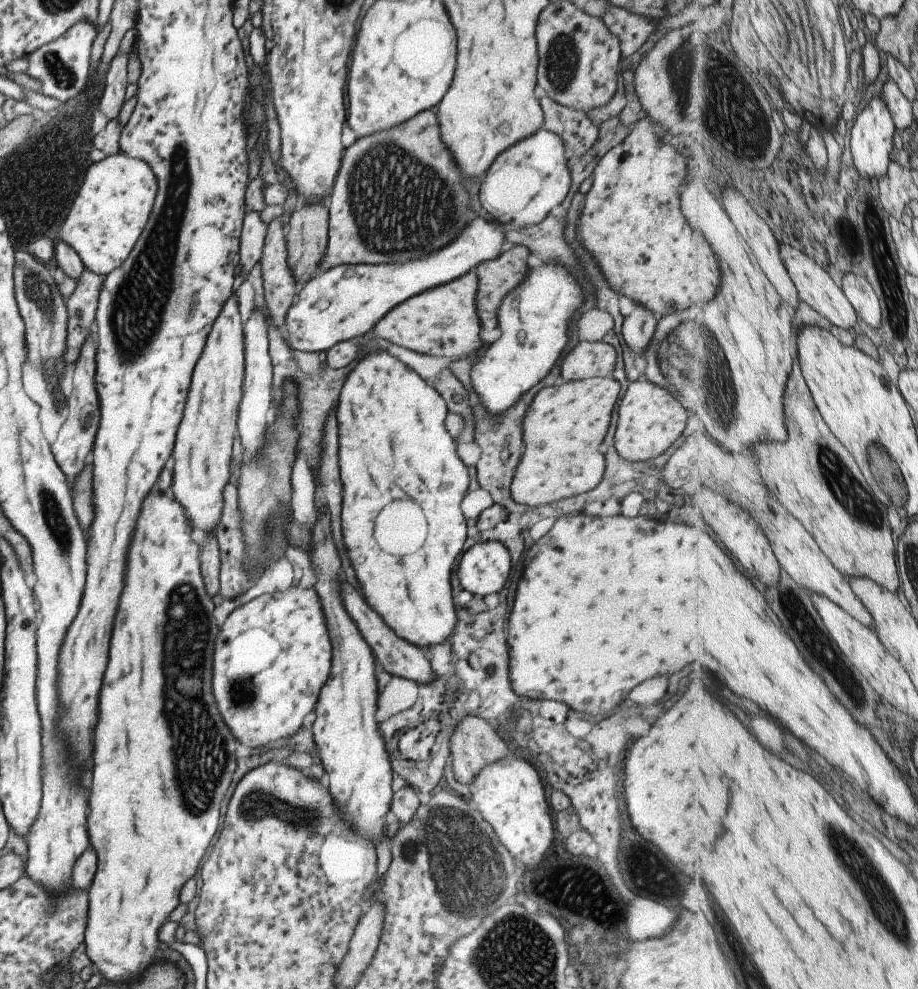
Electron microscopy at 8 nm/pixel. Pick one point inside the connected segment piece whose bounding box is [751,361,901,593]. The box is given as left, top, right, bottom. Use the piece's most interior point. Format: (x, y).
(812, 473)

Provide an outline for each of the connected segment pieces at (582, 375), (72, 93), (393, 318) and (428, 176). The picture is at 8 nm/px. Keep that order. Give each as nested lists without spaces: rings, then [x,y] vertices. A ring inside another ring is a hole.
[[[579,342],[563,356],[559,364],[559,374],[565,382],[607,377],[610,376],[615,363],[616,356],[613,354],[613,348],[607,346],[607,343]]]
[[[79,19],[55,40],[40,46],[27,56],[26,74],[35,80],[41,80],[41,84],[43,84],[39,93],[56,98],[66,105],[72,104],[78,98],[78,94],[86,85],[89,51],[95,36],[95,27],[87,19]]]
[[[476,270],[408,298],[386,312],[373,328],[375,336],[408,351],[441,359],[455,360],[481,346],[479,319],[475,308]]]
[[[419,112],[411,120],[357,138],[344,149],[326,209],[328,241],[318,265],[323,271],[357,262],[413,260],[455,238],[467,222],[467,194],[439,140],[435,114]],[[387,202],[393,206],[387,208]]]

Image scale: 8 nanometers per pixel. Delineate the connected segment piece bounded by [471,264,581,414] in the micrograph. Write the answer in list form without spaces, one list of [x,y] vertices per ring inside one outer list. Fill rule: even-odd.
[[[541,264],[529,272],[497,312],[501,336],[487,346],[483,356],[471,368],[471,384],[481,398],[481,404],[491,414],[501,414],[525,390],[537,384],[545,372],[559,360],[565,346],[565,324],[581,304],[581,290],[575,276],[557,264]]]

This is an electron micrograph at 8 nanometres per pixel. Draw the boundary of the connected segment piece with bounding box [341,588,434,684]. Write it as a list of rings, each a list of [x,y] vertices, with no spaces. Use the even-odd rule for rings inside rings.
[[[353,588],[343,590],[341,598],[343,598],[343,604],[345,604],[345,610],[349,612],[349,616],[351,616],[351,620],[355,622],[357,630],[361,632],[363,640],[369,644],[371,652],[375,652],[375,658],[377,658],[377,662],[383,666],[385,672],[397,674],[397,676],[405,676],[405,678],[415,681],[417,684],[425,684],[432,681],[434,676],[431,667],[429,666],[429,662],[425,660],[423,652],[421,652],[417,646],[407,644],[405,640],[393,636],[393,632],[383,624],[383,620],[381,620],[373,610],[367,608],[367,604],[361,600],[361,596],[359,596]]]

